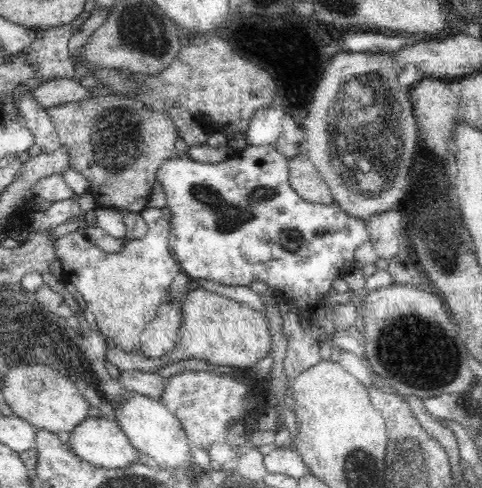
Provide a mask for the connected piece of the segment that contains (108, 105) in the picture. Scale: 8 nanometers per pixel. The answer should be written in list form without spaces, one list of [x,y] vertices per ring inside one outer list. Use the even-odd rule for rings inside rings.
[[[107,95],[84,99],[78,102],[59,104],[47,109],[50,122],[55,126],[60,145],[70,155],[71,169],[89,180],[89,192],[95,204],[102,208],[124,208],[128,212],[141,213],[146,209],[150,194],[156,184],[156,172],[175,152],[178,129],[170,115],[147,108],[139,100],[124,96]]]

